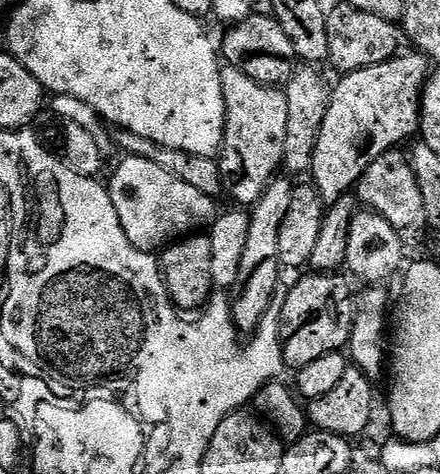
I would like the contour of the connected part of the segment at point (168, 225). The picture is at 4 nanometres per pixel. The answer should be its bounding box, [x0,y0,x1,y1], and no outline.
[108,156,220,254]

